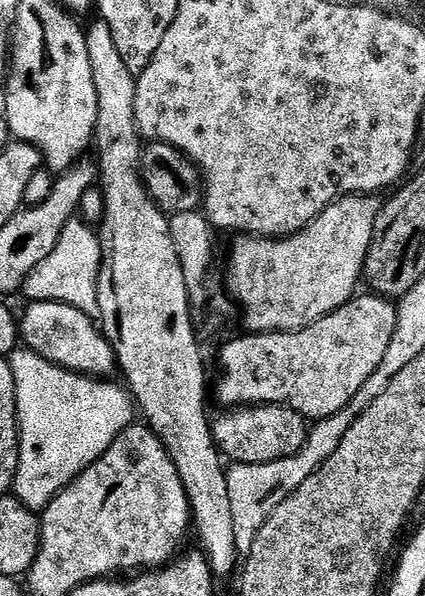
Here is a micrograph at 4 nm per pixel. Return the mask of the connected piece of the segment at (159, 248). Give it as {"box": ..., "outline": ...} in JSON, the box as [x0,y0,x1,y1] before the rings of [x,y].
{"box":[84,19,239,577],"outline":[[[94,19],[93,25],[84,29],[88,57],[91,60],[92,77],[95,82],[96,97],[98,99],[98,120],[95,133],[95,150],[101,155],[99,159],[99,187],[103,195],[105,195],[105,216],[99,223],[99,235],[101,238],[101,273],[98,278],[98,302],[99,302],[99,327],[105,333],[105,337],[109,340],[109,345],[113,348],[113,353],[117,356],[117,366],[120,375],[125,375],[124,383],[127,385],[128,391],[131,393],[136,407],[145,417],[144,423],[147,427],[160,438],[163,446],[167,450],[167,454],[171,458],[171,462],[175,462],[175,470],[179,474],[179,478],[183,482],[183,490],[189,499],[189,510],[191,513],[191,528],[197,532],[197,540],[200,551],[205,553],[209,560],[209,568],[213,571],[214,577],[229,576],[238,571],[239,553],[235,546],[235,521],[231,519],[231,498],[227,498],[227,471],[226,465],[223,463],[223,457],[217,450],[217,443],[213,440],[211,431],[211,412],[205,409],[205,392],[207,396],[207,384],[205,388],[205,360],[201,357],[201,348],[197,345],[197,332],[193,329],[195,325],[195,313],[189,306],[189,295],[187,294],[187,282],[183,282],[183,268],[179,266],[179,254],[175,254],[175,242],[171,242],[171,226],[169,225],[169,216],[161,211],[161,208],[149,197],[149,192],[145,188],[145,184],[141,181],[141,149],[143,147],[143,137],[137,130],[135,122],[135,90],[137,89],[137,76],[132,74],[123,62],[122,55],[119,54],[118,47],[115,46],[115,39],[112,37],[111,28],[103,19]]]}

